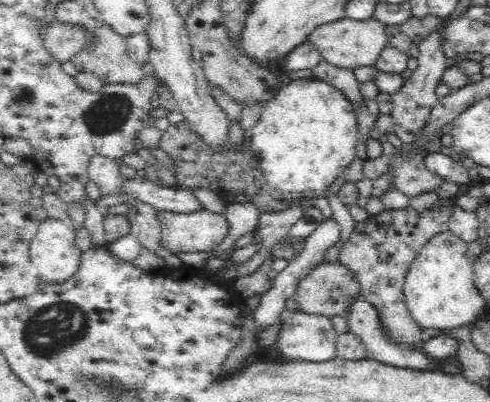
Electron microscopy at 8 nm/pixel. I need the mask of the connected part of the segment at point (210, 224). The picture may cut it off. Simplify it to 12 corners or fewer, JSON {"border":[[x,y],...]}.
{"border":[[157,211],[172,254],[209,251],[228,231],[222,213]]}

